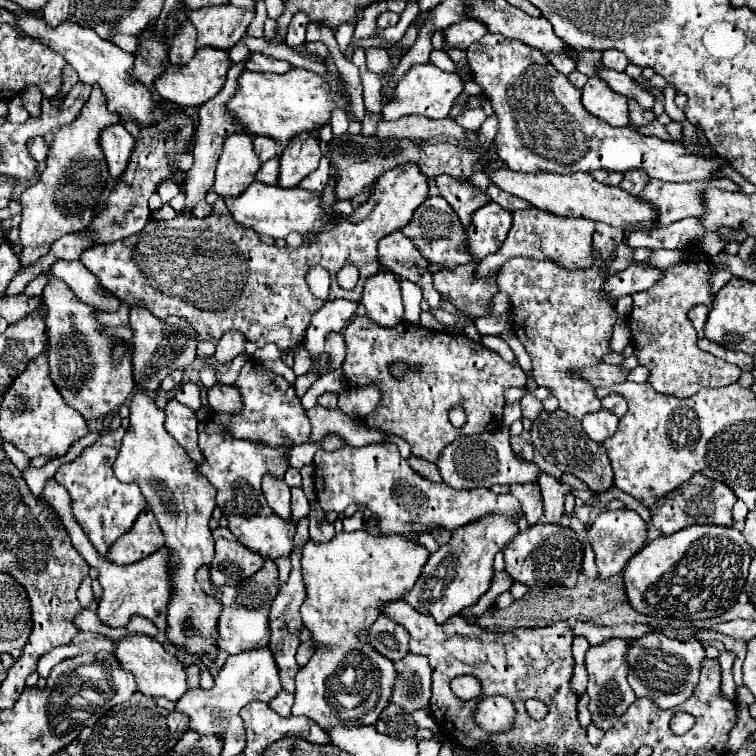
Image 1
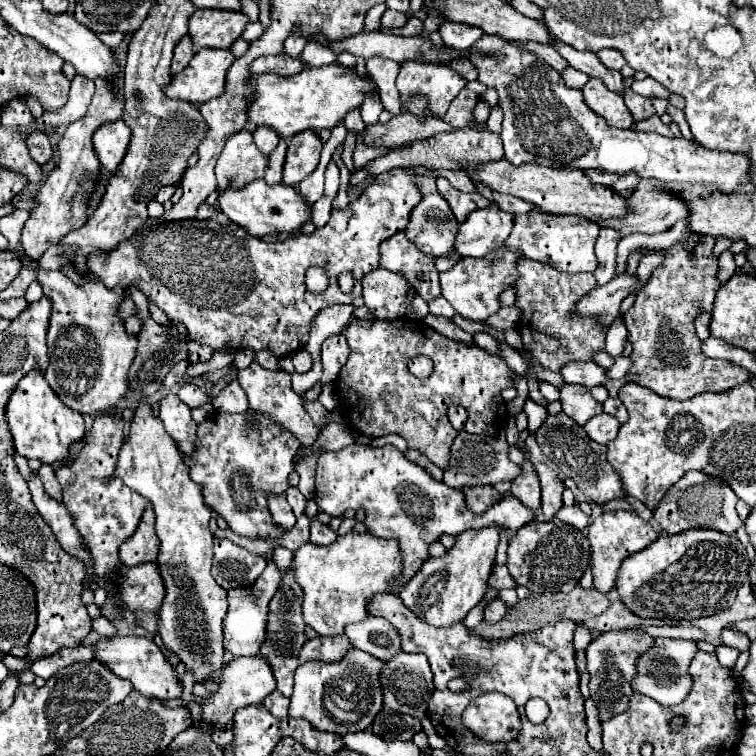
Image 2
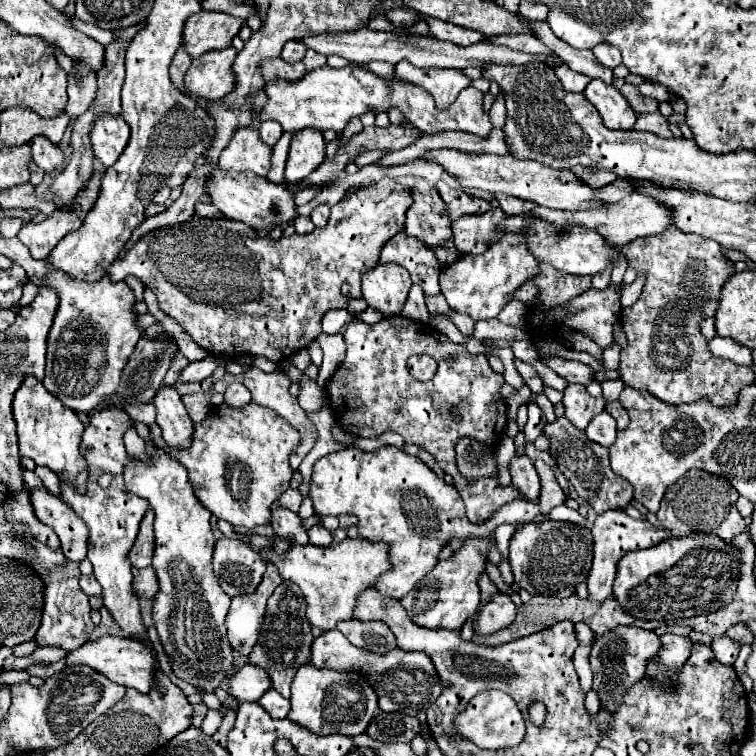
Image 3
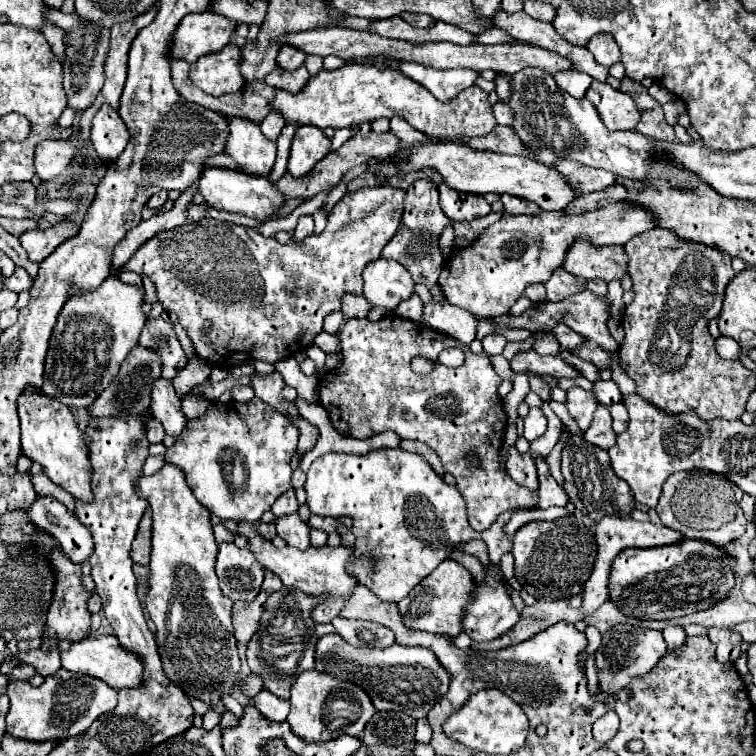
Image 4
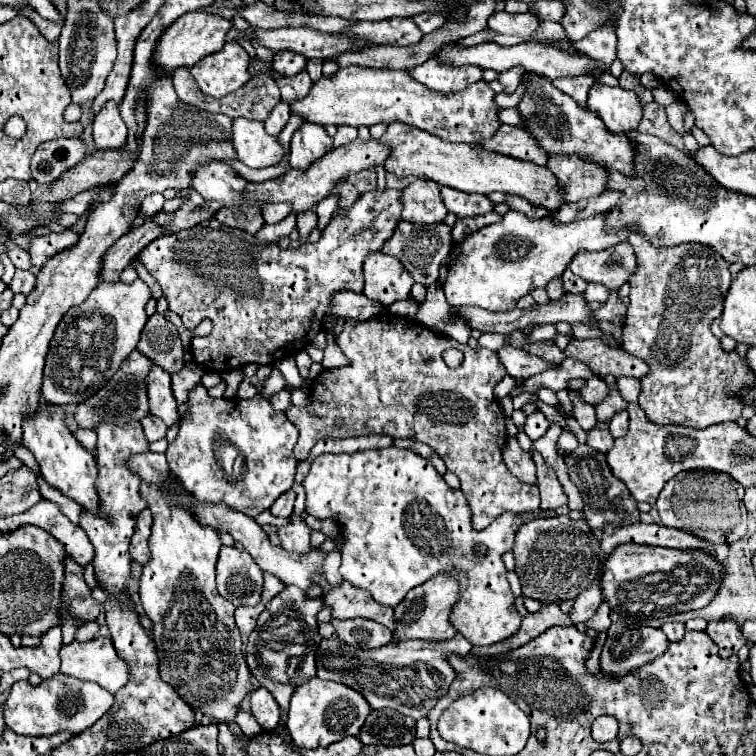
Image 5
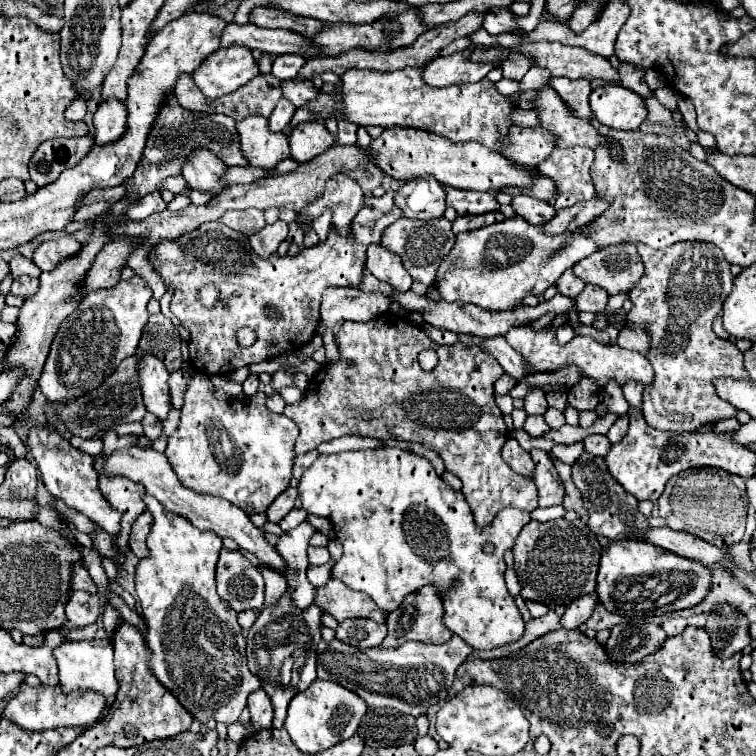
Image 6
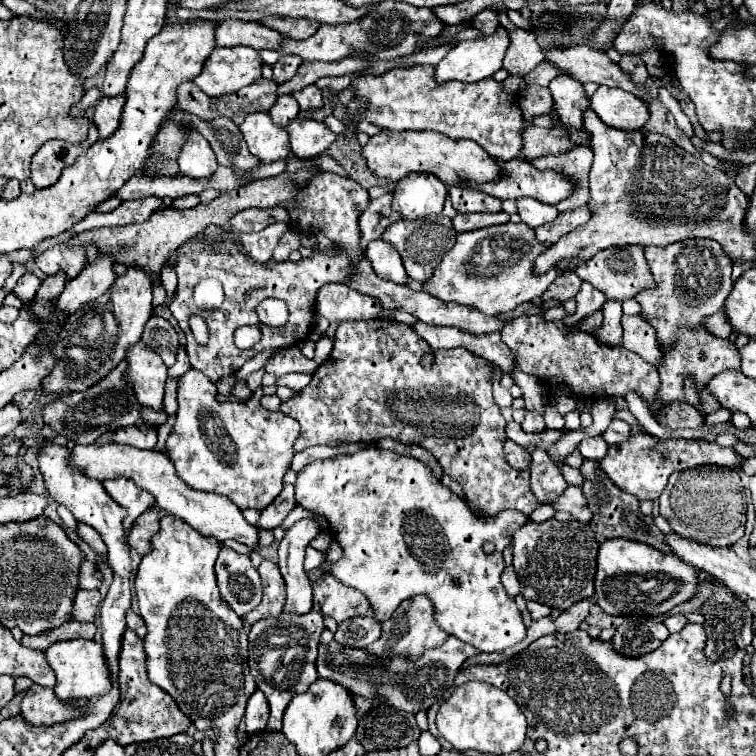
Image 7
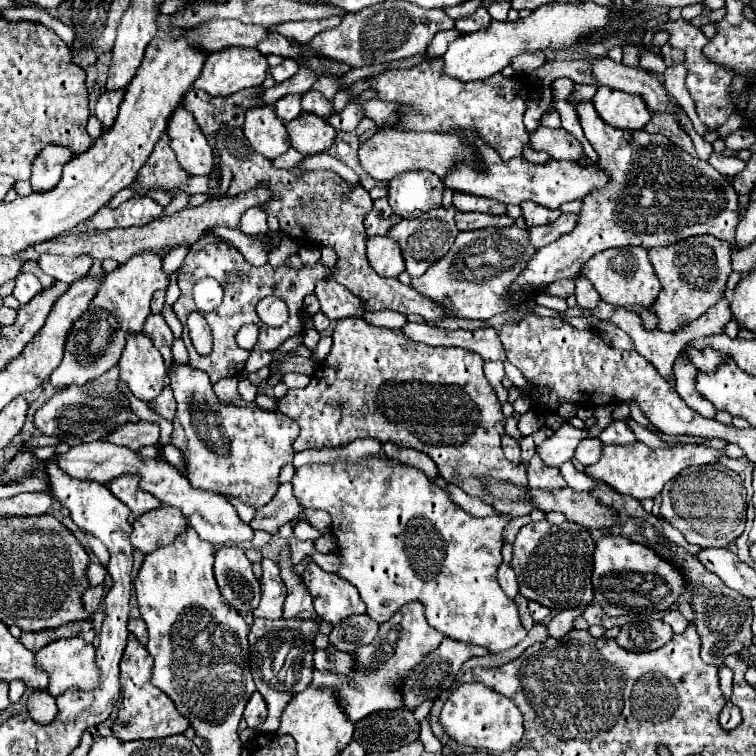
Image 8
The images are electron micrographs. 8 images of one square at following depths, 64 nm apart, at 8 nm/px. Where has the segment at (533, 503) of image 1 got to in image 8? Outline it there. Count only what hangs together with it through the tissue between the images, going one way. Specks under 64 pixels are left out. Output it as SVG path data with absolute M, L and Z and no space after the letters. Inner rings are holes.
M508 434L502 436L502 450L504 450L504 456L514 462L514 464L522 464L522 458L520 458L520 444L516 440L512 440Z

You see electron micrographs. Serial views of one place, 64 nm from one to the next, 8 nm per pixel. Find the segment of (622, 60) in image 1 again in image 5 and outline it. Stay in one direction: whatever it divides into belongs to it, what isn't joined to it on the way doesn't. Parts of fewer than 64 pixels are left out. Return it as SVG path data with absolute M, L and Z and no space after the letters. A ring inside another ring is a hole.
M610 24L588 34L584 40L572 44L576 50L592 56L592 60L610 66L616 60L616 32Z

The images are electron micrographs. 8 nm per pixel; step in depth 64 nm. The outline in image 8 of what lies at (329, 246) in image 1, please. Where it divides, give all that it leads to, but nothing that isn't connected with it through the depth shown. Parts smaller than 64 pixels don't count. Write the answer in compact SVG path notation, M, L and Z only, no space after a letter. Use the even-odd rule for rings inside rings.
M378 198L374 200L372 210L368 212L368 216L364 218L364 226L366 226L366 236L382 236L386 234L394 224L398 224L402 218L396 216L390 210L388 198ZM206 232L198 242L194 242L190 248L188 248L188 254L178 270L178 286L180 286L180 298L176 300L176 304L172 306L174 314L178 316L178 320L184 324L184 344L188 348L188 354L190 354L190 366L196 368L196 370L202 370L210 376L210 382L216 384L220 378L226 378L226 376L238 376L242 370L244 370L244 364L250 356L248 350L242 350L236 346L234 342L234 336L236 332L240 330L240 326L244 326L246 322L254 322L258 328L260 328L260 336L258 336L258 344L254 346L254 350L274 350L278 348L284 340L292 338L292 336L298 336L304 332L304 322L302 322L302 312L304 312L304 298L308 294L314 294L314 286L316 282L320 280L326 280L326 278L332 278L336 270L334 268L326 268L322 264L322 260L318 260L314 266L302 266L302 268L290 268L288 264L280 266L280 268L272 268L270 264L262 266L262 268L256 268L252 266L248 260L244 260L244 256L234 248L234 244L228 244L226 240L220 240L220 236L214 236L212 232ZM204 276L212 276L216 278L222 288L224 288L224 302L220 304L218 312L210 312L210 314L204 314L210 330L212 330L212 338L214 338L214 348L208 356L200 356L196 352L196 348L192 346L192 340L188 336L188 328L186 328L186 318L190 312L196 310L196 304L192 300L192 286L196 284L198 278L204 278ZM266 296L278 296L282 298L286 304L288 304L288 312L290 312L290 318L284 326L280 328L270 328L266 324L260 322L258 314L256 314L256 304L266 298Z

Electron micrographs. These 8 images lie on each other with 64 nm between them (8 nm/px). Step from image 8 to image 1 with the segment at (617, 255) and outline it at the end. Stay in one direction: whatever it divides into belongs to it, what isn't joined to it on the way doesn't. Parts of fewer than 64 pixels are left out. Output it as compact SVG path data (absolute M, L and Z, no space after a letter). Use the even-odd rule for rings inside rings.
M538 208L512 212L512 228L508 232L508 238L504 240L502 248L496 254L486 256L484 260L478 262L476 276L494 276L512 256L524 256L536 260L550 258L568 270L586 268L592 264L592 232L594 232L592 220L552 216L550 212L540 212Z

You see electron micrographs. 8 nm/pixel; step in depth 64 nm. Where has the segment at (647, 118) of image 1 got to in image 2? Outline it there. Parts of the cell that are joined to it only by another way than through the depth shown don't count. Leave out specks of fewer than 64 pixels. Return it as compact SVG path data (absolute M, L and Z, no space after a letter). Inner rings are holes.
M628 90L628 92L624 94L624 100L626 100L628 110L630 110L632 116L634 116L634 122L646 120L648 116L654 116L654 106L652 106L652 100L650 100L650 98L638 96L636 92Z

